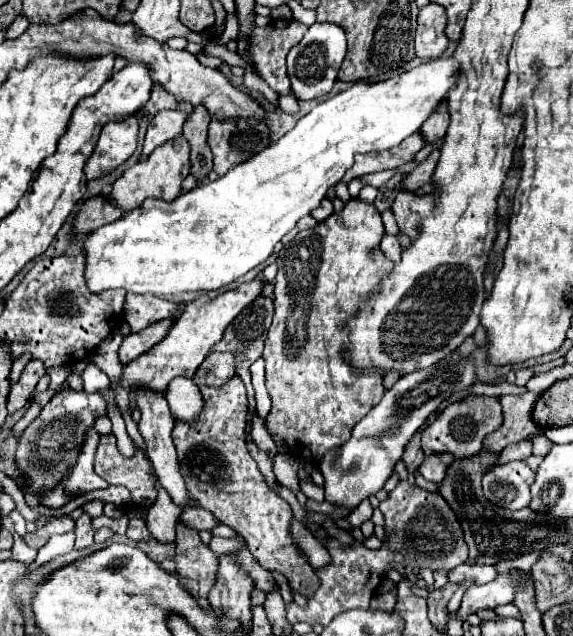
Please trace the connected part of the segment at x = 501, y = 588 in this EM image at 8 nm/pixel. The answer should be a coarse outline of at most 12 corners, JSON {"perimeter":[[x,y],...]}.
{"perimeter":[[519,568],[475,584],[463,594],[457,618],[513,602],[533,584]]}

